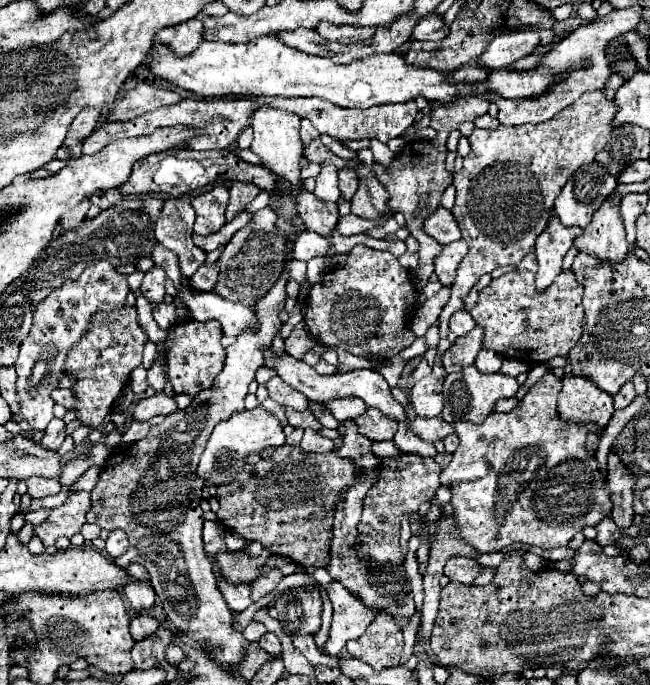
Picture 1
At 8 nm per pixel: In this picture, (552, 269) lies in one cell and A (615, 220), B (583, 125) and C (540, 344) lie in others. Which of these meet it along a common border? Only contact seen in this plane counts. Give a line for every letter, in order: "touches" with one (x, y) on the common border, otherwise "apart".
A: touches (577, 236)
B: touches (541, 232)
C: touches (544, 288)

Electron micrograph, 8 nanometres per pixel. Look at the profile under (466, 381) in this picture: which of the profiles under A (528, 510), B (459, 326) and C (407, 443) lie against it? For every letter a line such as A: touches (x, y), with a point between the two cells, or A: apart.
A: touches (472, 422)
B: apart
C: apart

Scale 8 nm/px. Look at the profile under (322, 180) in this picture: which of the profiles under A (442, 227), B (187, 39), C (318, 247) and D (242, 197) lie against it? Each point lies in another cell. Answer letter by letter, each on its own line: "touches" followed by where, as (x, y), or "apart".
A: apart
B: apart
C: apart
D: apart

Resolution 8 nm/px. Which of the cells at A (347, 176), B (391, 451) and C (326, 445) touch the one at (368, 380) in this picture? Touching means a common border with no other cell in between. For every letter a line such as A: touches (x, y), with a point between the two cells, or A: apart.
A: apart
B: apart
C: apart

